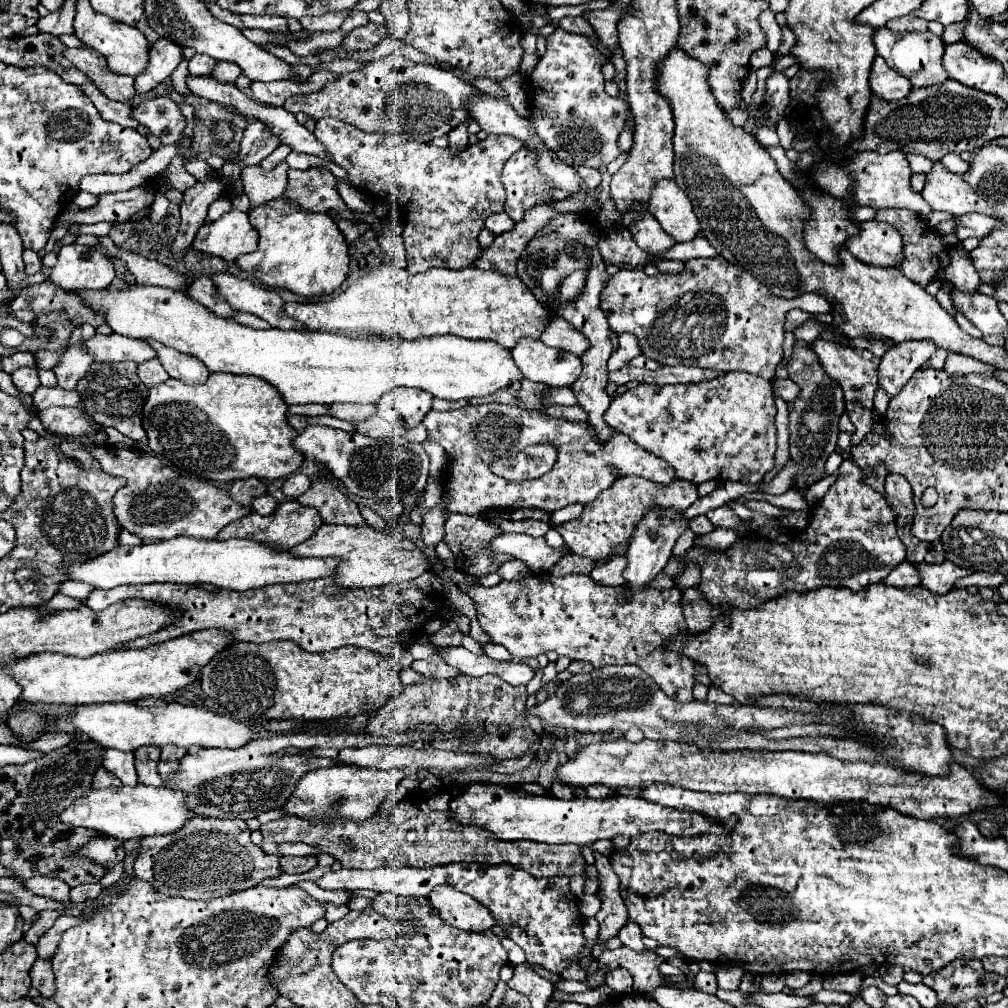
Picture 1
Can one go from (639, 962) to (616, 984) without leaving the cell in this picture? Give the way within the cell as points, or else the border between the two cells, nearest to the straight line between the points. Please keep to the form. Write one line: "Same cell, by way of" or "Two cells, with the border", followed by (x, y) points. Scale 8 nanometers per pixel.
Two cells, with the border (606, 974), (612, 972), (613, 970), (616, 970), (617, 968), (626, 968), (632, 974), (633, 977), (633, 990)

